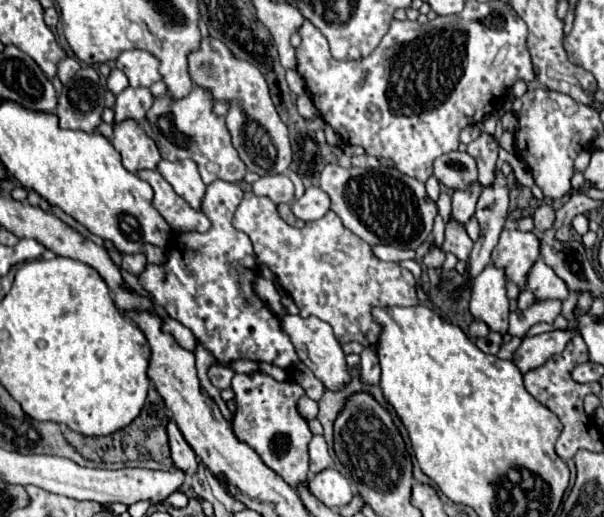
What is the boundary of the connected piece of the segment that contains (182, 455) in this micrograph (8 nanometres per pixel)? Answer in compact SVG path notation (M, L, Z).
M168 421L168 439L170 439L170 451L172 451L172 461L176 469L182 469L186 475L194 475L198 469L198 461L196 461L196 453L192 451L192 447L186 443L186 439L182 437L182 431L176 427L176 423Z

